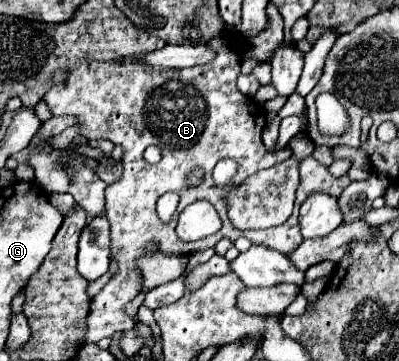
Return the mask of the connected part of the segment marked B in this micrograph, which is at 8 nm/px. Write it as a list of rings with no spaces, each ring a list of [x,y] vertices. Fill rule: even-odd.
[[[215,36],[207,42],[209,48],[215,50],[215,58],[207,64],[201,66],[191,66],[191,68],[177,68],[177,70],[161,70],[161,68],[133,68],[133,64],[121,66],[113,62],[97,62],[91,60],[89,64],[77,64],[77,68],[71,68],[69,76],[57,84],[57,88],[51,88],[43,100],[49,106],[49,112],[53,116],[63,116],[63,114],[73,114],[79,118],[81,122],[81,134],[87,140],[95,140],[95,138],[107,138],[113,144],[121,144],[123,146],[123,178],[111,186],[107,186],[105,196],[105,214],[109,218],[111,224],[111,246],[113,246],[113,258],[119,262],[119,272],[117,276],[111,278],[111,282],[93,298],[91,304],[91,312],[89,312],[89,320],[87,320],[87,342],[99,342],[101,338],[109,338],[115,332],[123,332],[123,330],[131,330],[135,326],[133,318],[125,312],[125,304],[131,302],[141,286],[143,286],[143,274],[139,268],[139,258],[145,254],[165,254],[165,256],[187,256],[205,248],[213,248],[221,238],[229,238],[231,242],[235,242],[239,236],[247,236],[253,244],[261,244],[261,246],[269,246],[281,254],[291,254],[293,250],[299,248],[299,244],[303,242],[303,236],[299,232],[299,222],[297,222],[297,214],[299,214],[299,206],[315,192],[327,192],[331,196],[337,198],[337,194],[343,192],[345,184],[349,184],[347,176],[341,178],[333,178],[325,166],[317,164],[313,156],[305,158],[300,164],[300,183],[296,191],[295,205],[293,212],[287,222],[279,227],[271,227],[262,230],[237,230],[235,226],[231,226],[229,218],[227,218],[227,194],[225,190],[217,190],[211,184],[211,170],[213,166],[221,160],[221,158],[233,158],[239,164],[237,176],[233,180],[231,186],[239,186],[245,178],[257,174],[259,170],[271,168],[277,162],[289,158],[292,152],[290,149],[283,149],[277,152],[267,152],[263,148],[261,142],[261,130],[265,126],[265,118],[263,118],[263,108],[257,106],[251,98],[243,96],[237,88],[237,78],[239,78],[239,66],[241,66],[241,58],[243,58],[243,50],[235,46],[235,42],[243,42],[241,38],[231,38],[231,36]],[[147,146],[159,146],[161,148],[161,162],[159,164],[147,164],[143,158],[143,150]],[[193,168],[201,168],[203,170],[203,182],[195,188],[187,186],[187,176],[193,172]],[[165,192],[177,192],[181,196],[177,212],[173,216],[173,220],[169,224],[159,226],[159,218],[155,214],[155,202],[161,194]],[[193,200],[209,200],[221,220],[223,226],[217,234],[211,234],[207,238],[201,238],[197,242],[181,242],[175,234],[175,224],[177,224],[177,216],[181,214],[181,208],[185,208],[187,204],[191,204]]]

